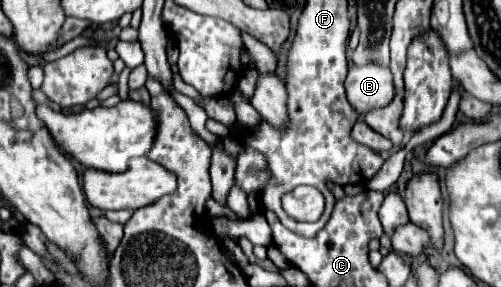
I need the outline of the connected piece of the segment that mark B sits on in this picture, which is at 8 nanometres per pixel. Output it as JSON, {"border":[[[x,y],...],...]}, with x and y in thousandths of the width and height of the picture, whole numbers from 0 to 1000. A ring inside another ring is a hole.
{"border":[[[727,223],[699,230],[691,272],[695,355],[719,390],[770,369],[786,341],[786,286],[778,230]]]}

